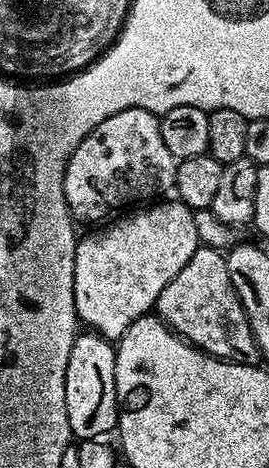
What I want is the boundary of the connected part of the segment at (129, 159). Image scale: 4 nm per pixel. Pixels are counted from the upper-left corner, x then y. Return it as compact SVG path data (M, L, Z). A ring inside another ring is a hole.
M125 108L125 112L117 112L117 116L109 116L109 120L101 120L101 124L97 124L97 128L93 128L93 132L89 132L89 136L81 140L81 144L77 144L77 148L71 153L71 159L67 161L63 181L65 200L71 209L72 219L80 223L83 221L99 224L131 208L126 206L131 206L134 202L146 203L151 200L146 198L151 198L162 190L170 191L174 187L177 160L173 152L165 148L165 140L161 140L159 119L160 115L145 108Z

